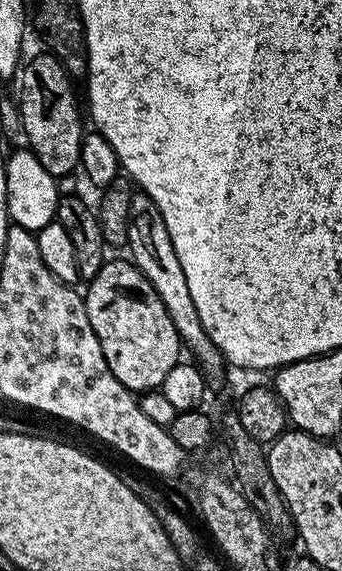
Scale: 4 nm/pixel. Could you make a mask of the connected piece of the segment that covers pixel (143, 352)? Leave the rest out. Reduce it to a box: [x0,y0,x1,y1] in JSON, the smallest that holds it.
[84,261,183,395]

